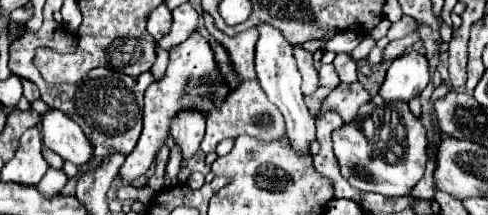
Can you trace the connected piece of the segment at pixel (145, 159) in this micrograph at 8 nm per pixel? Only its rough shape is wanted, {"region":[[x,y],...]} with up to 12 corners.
{"region":[[198,31],[170,49],[146,89],[144,131],[120,177],[154,163],[178,109],[222,105],[230,89]]}

